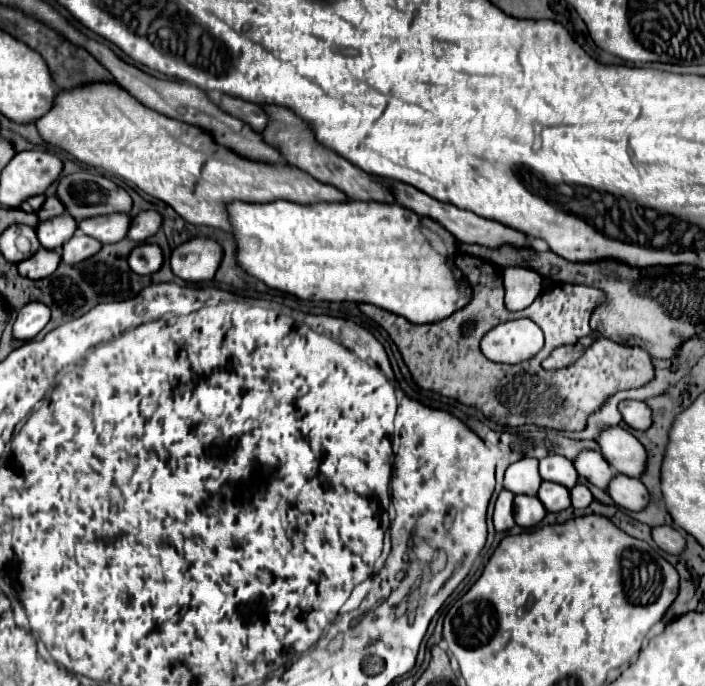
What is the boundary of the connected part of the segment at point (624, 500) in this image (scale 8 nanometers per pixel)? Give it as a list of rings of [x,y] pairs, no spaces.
[[[624,474],[614,476],[614,482],[610,484],[608,494],[612,496],[612,500],[618,506],[622,506],[630,512],[640,512],[650,502],[646,486],[638,478],[630,478],[630,476],[624,476]]]

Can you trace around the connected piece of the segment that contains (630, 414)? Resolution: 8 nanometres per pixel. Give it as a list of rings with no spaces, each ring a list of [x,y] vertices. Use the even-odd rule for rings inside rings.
[[[626,400],[620,404],[620,412],[624,416],[624,422],[634,430],[648,430],[652,426],[652,410],[646,402]]]

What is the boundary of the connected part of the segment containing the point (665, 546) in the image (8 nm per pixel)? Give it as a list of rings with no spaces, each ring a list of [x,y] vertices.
[[[656,526],[652,528],[654,542],[668,554],[682,554],[686,548],[686,538],[672,526]]]

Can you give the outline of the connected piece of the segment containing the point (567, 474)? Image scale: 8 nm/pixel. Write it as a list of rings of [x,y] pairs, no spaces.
[[[564,456],[542,458],[540,460],[540,476],[542,476],[542,480],[566,486],[568,490],[574,488],[576,480],[578,480],[578,472],[576,472],[574,464]]]

